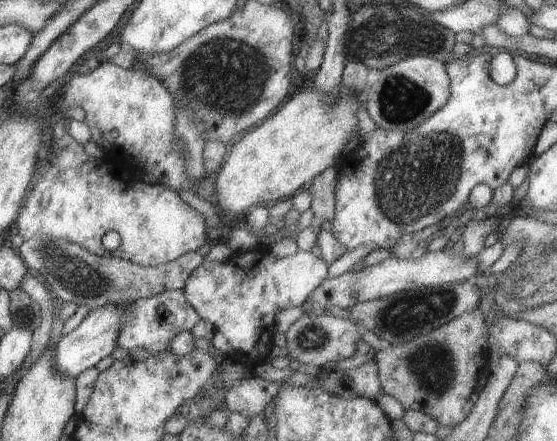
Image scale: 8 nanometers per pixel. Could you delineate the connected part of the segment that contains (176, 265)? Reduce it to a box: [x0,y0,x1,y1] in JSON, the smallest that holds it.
[16,235,204,311]

